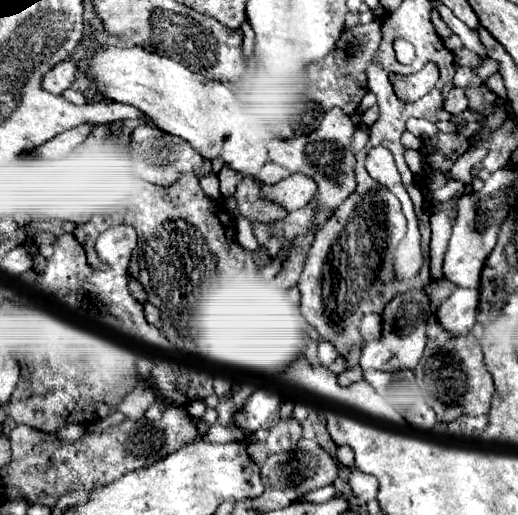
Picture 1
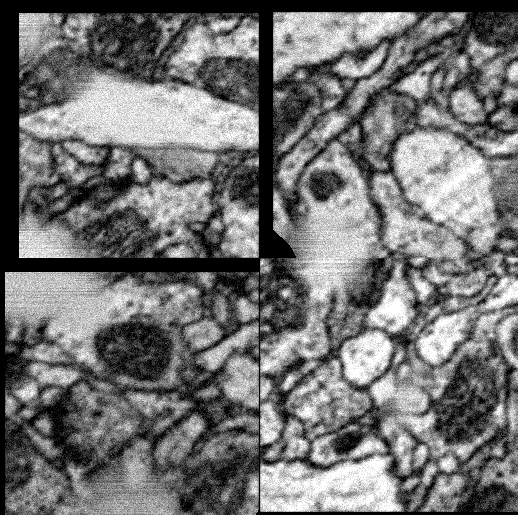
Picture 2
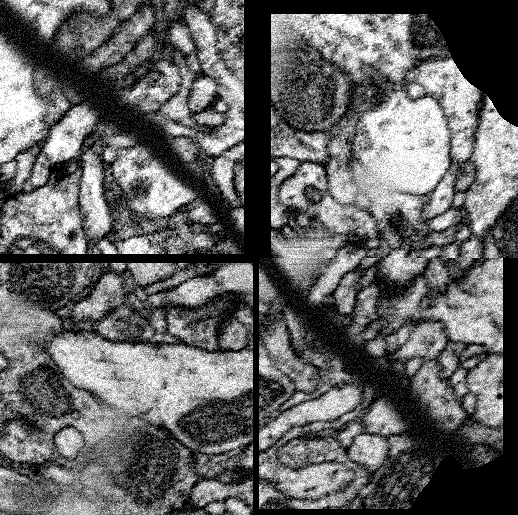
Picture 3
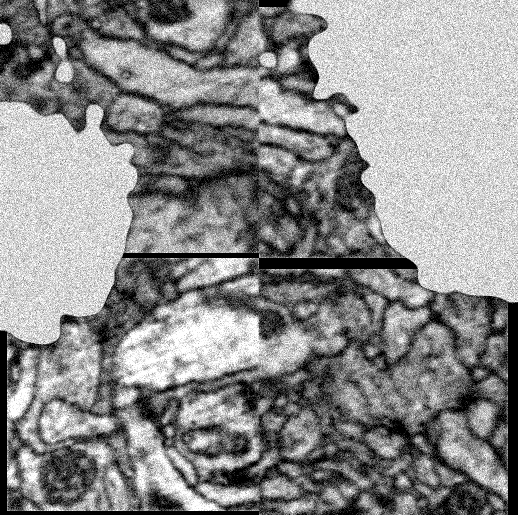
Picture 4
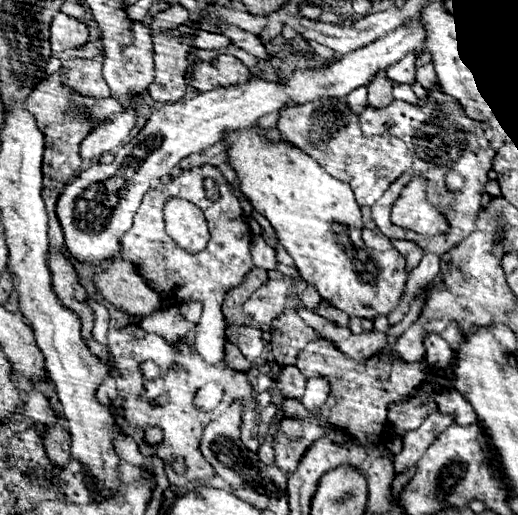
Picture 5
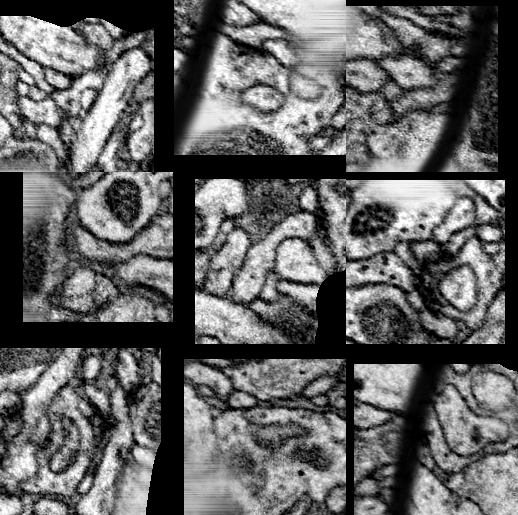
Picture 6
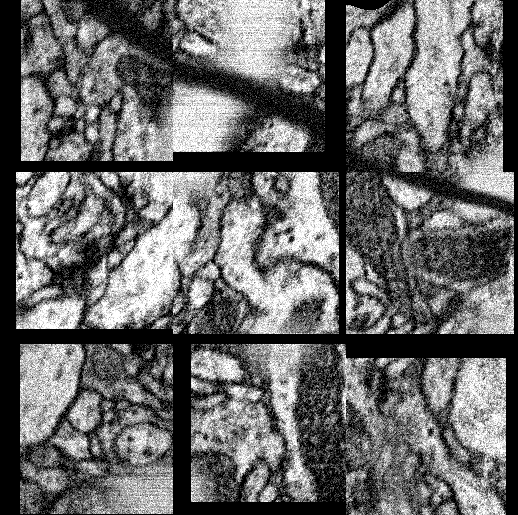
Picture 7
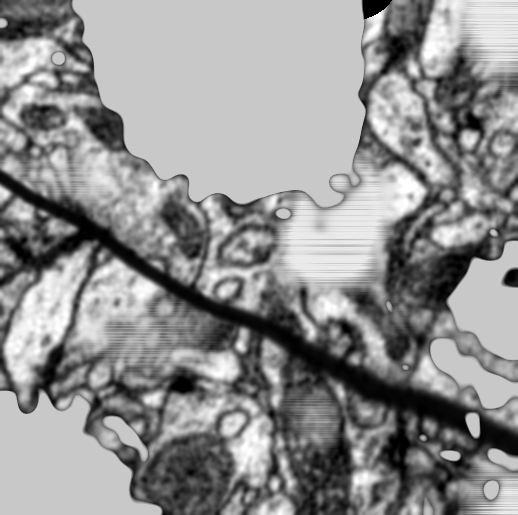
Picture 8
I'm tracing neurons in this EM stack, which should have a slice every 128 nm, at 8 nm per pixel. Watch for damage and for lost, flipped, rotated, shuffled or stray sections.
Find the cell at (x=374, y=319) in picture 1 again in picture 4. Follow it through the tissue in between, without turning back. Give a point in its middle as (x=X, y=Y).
(x=374, y=347)

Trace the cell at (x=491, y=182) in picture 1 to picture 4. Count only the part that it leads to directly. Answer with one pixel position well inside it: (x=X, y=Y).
(x=382, y=280)

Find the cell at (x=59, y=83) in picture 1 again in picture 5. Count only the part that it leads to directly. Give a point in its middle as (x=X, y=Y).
(x=67, y=34)

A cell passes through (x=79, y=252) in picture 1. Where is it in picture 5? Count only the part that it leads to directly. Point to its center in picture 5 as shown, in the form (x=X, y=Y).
(x=94, y=211)

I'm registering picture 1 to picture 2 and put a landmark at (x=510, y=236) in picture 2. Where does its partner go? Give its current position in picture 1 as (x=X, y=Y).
(x=123, y=498)

